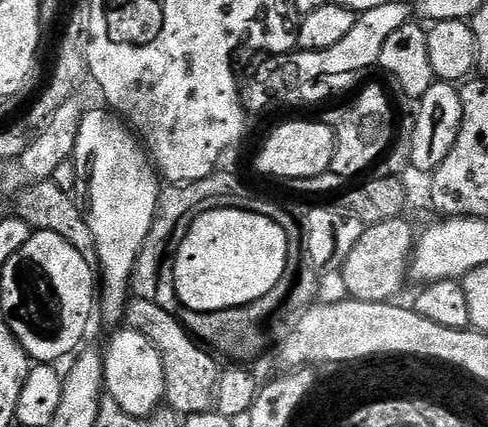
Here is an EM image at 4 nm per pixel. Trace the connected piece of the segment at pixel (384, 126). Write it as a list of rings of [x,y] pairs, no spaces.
[[[366,85],[347,105],[338,105],[324,114],[327,127],[334,132],[334,154],[329,172],[343,179],[361,178],[365,169],[378,161],[378,156],[390,145],[394,137],[394,109],[390,97],[378,85]]]

